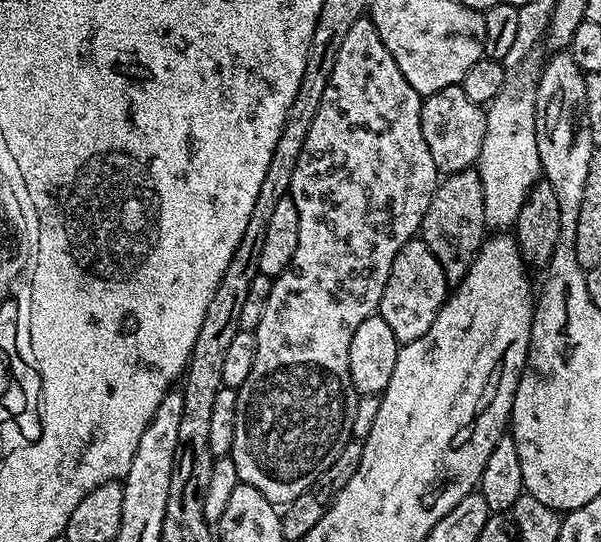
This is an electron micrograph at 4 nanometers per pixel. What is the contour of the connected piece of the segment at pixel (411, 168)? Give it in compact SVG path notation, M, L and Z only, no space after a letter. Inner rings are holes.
M370 18L353 22L353 27L349 30L349 34L345 34L345 42L341 42L341 51L337 54L337 62L333 62L333 74L329 74L329 86L325 86L325 94L321 98L321 106L317 106L317 118L313 118L313 126L309 126L309 134L305 138L305 146L301 146L301 158L297 158L297 170L293 170L293 182L291 183L289 194L293 198L293 206L297 206L297 218L301 218L301 234L297 234L297 254L293 254L291 265L281 275L274 277L271 285L271 293L269 294L269 302L265 302L265 314L261 314L261 322L254 330L255 337L257 338L257 358L253 358L253 370L249 370L249 378L245 378L243 385L237 389L239 393L239 397L237 398L237 430L233 430L233 446L229 455L231 461L237 466L237 474L240 481L253 486L257 490L261 490L261 494L265 494L265 498L269 498L271 503L276 506L286 506L290 500L297 498L297 494L301 494L304 490L310 488L322 472L329 470L329 466L333 466L337 454L341 454L341 450L345 450L347 443L353 439L351 427L353 426L357 393L353 382L349 378L349 342L353 342L353 333L356 332L357 326L361 326L361 322L365 322L365 318L376 315L379 303L381 302L381 294L385 290L385 282L389 282L389 270L393 266L393 258L397 258L397 254L401 250L401 246L405 246L405 242L416 239L417 233L423 227L425 210L429 206L429 202L433 202L435 188L439 185L441 179L441 174L433 162L433 154L429 154L429 146L425 146L425 138L421 134L422 105L423 102L419 92L413 90L413 86L409 86L409 82L405 82L405 74L401 74L401 70L397 70L397 62L393 62L393 54L389 54L389 50L385 50L385 42L381 42L381 34L377 34L377 26L373 26Z

